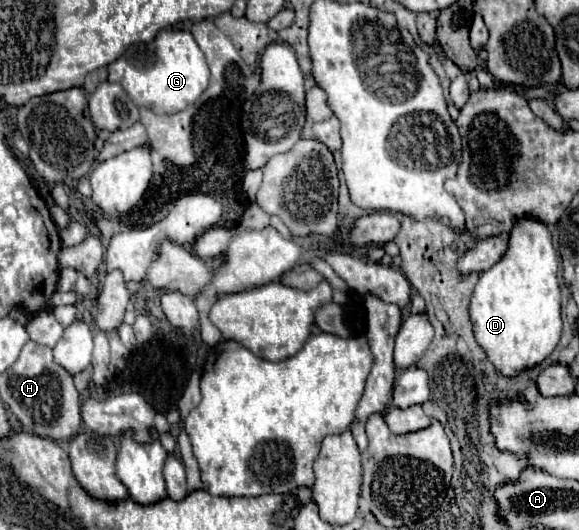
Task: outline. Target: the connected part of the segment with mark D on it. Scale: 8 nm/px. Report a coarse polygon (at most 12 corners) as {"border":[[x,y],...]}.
{"border":[[517,221],[483,271],[469,319],[501,375],[561,339],[547,225]]}

